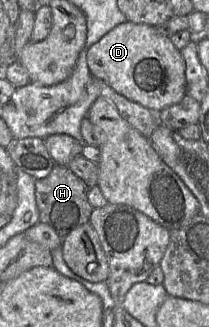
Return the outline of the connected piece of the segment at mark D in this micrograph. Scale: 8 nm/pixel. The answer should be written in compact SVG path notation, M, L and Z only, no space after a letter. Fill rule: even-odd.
M130 21L118 24L88 49L86 59L94 78L152 111L176 104L186 95L181 51L172 44L170 37L158 33L153 26Z

